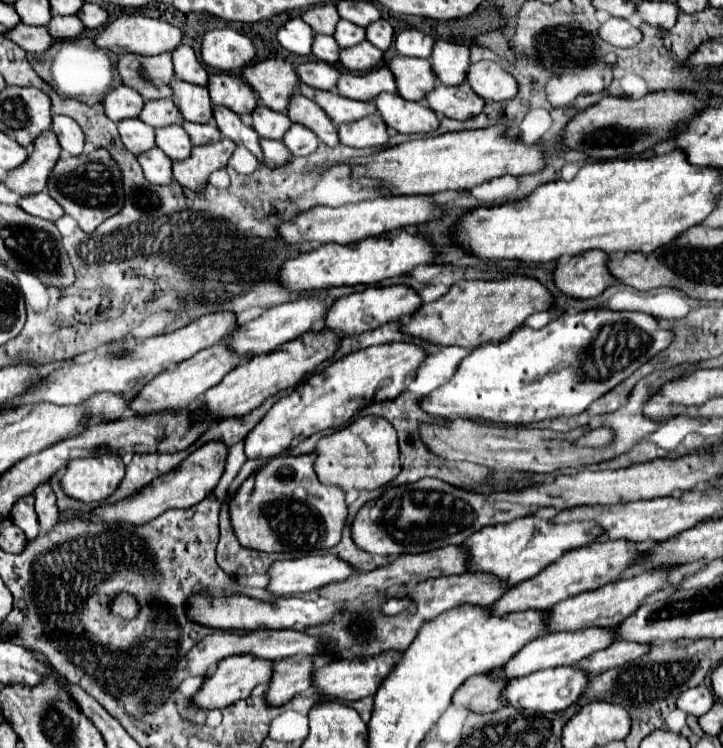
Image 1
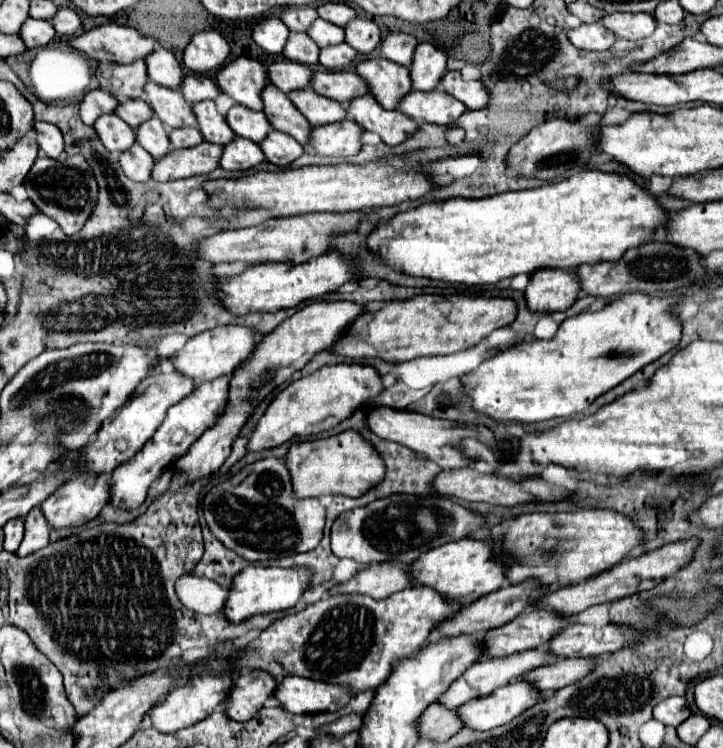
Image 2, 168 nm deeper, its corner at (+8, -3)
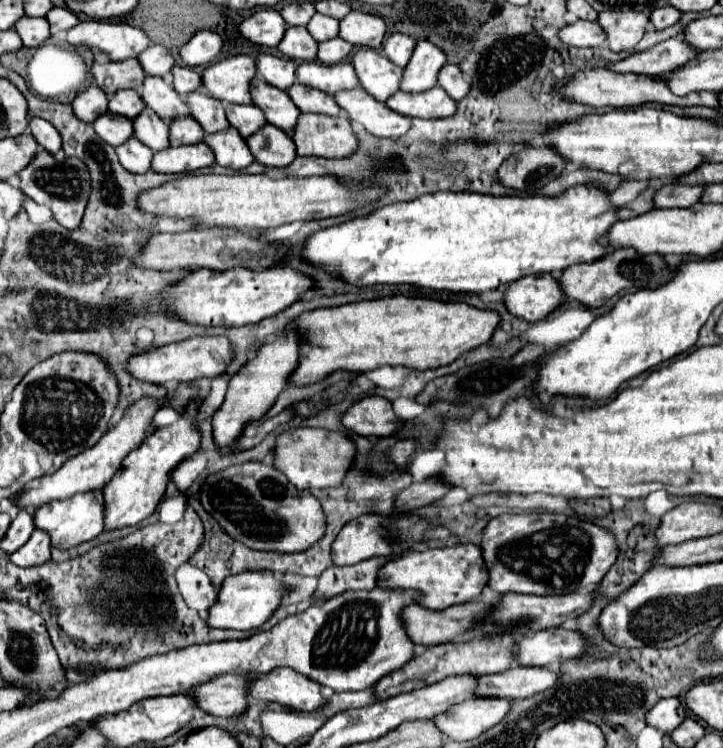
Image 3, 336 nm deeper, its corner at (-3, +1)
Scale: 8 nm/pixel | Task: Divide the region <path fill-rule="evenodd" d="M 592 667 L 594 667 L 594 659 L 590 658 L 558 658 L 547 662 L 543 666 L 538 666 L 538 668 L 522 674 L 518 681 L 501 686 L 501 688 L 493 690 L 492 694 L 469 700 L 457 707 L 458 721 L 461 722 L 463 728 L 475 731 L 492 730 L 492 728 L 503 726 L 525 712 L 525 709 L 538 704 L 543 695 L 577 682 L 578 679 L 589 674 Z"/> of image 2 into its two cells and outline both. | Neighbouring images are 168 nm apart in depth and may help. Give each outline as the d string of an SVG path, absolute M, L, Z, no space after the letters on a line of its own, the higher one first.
M558 658L522 674L520 680L529 683L545 695L577 682L589 674L592 667L594 659Z
M518 679L493 690L492 694L469 700L457 707L456 712L463 728L486 731L511 722L542 698L537 688Z

